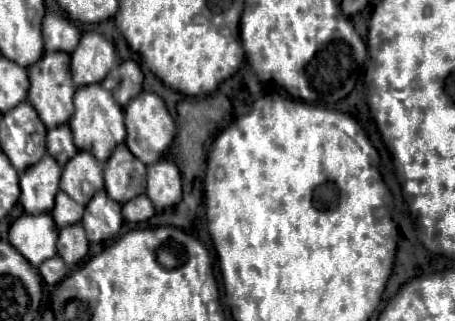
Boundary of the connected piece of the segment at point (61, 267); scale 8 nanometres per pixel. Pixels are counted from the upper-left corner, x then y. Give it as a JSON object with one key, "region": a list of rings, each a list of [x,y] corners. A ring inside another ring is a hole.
{"region":[[[59,255],[51,257],[49,261],[43,261],[37,269],[47,285],[57,285],[67,275],[67,265],[65,265],[65,261],[61,261]]]}

